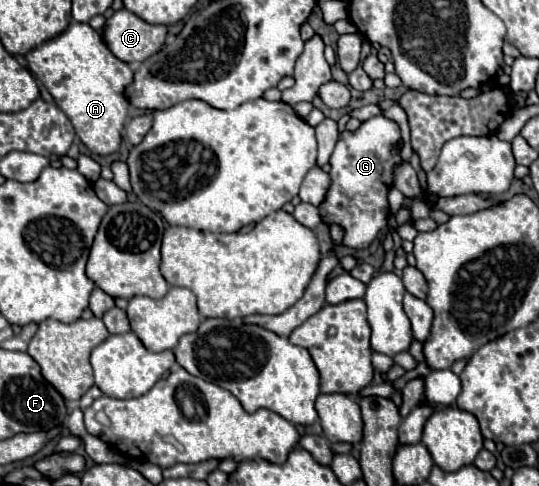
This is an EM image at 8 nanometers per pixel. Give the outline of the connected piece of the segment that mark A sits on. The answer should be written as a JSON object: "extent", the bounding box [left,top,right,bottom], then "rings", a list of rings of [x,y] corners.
{"extent":[26,20,134,156],"rings":[[[72,20],[64,34],[28,52],[26,60],[30,70],[48,88],[58,108],[70,118],[82,144],[98,156],[118,152],[130,108],[124,90],[132,82],[134,74],[128,64],[118,60],[106,48],[100,32],[96,32],[90,24],[78,24]]]}

